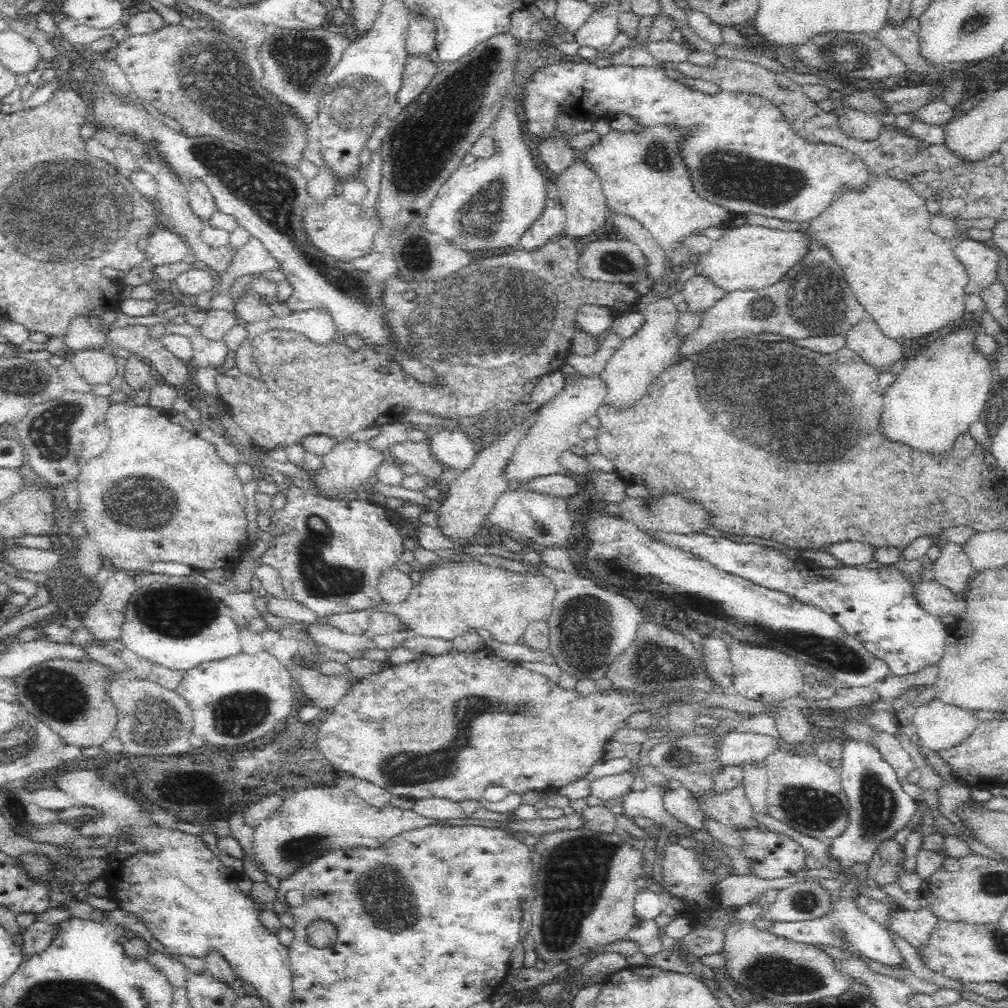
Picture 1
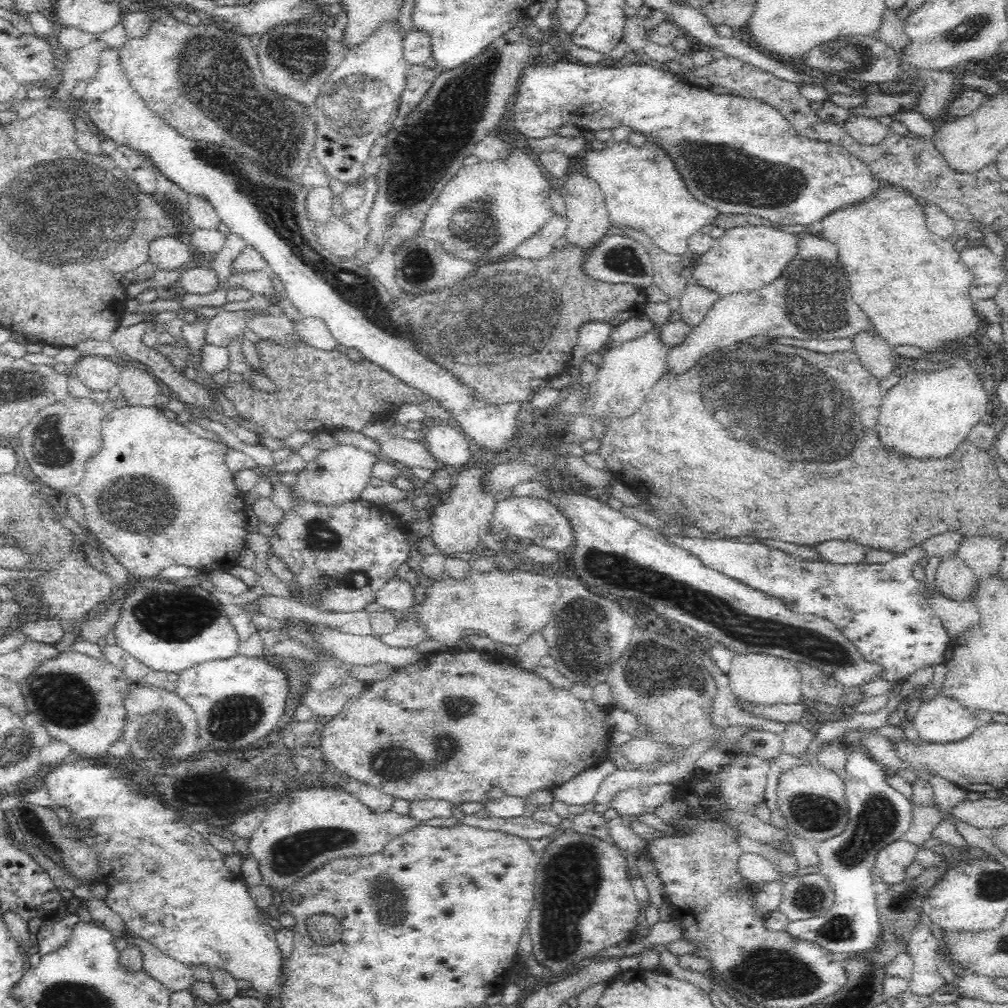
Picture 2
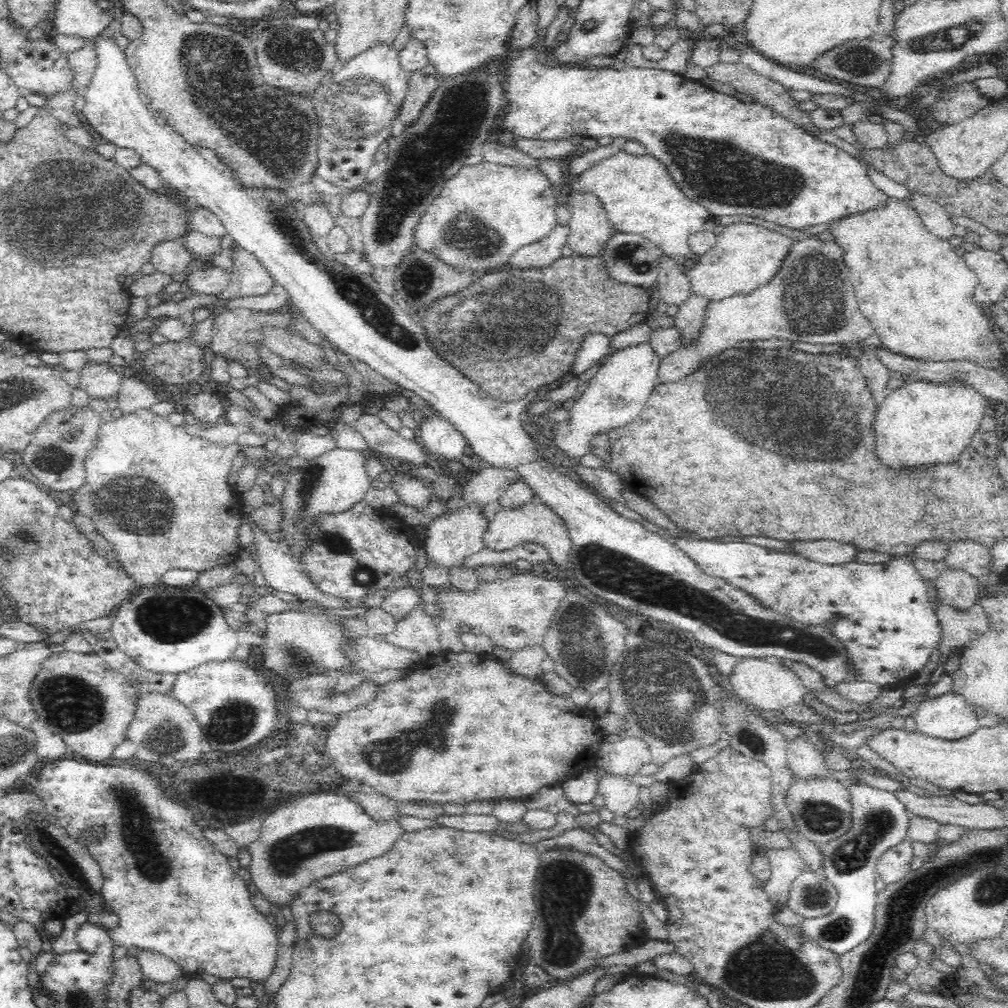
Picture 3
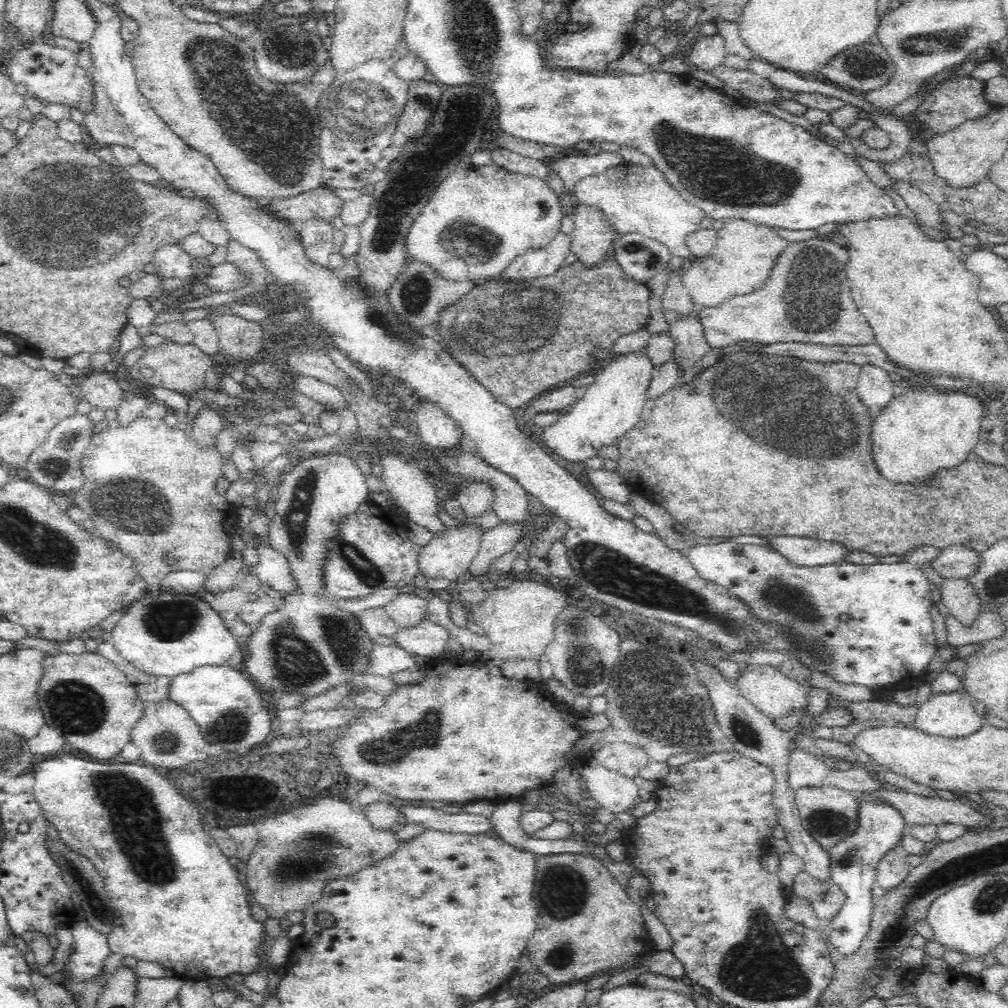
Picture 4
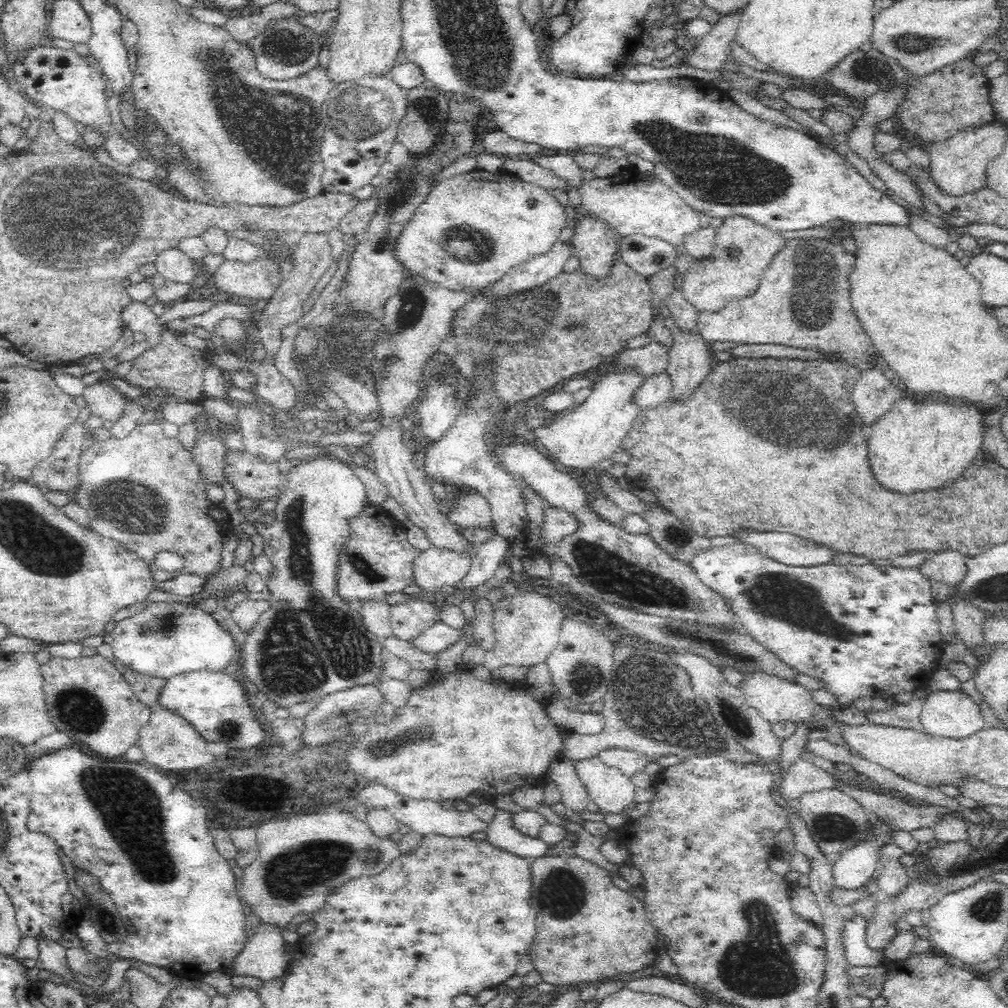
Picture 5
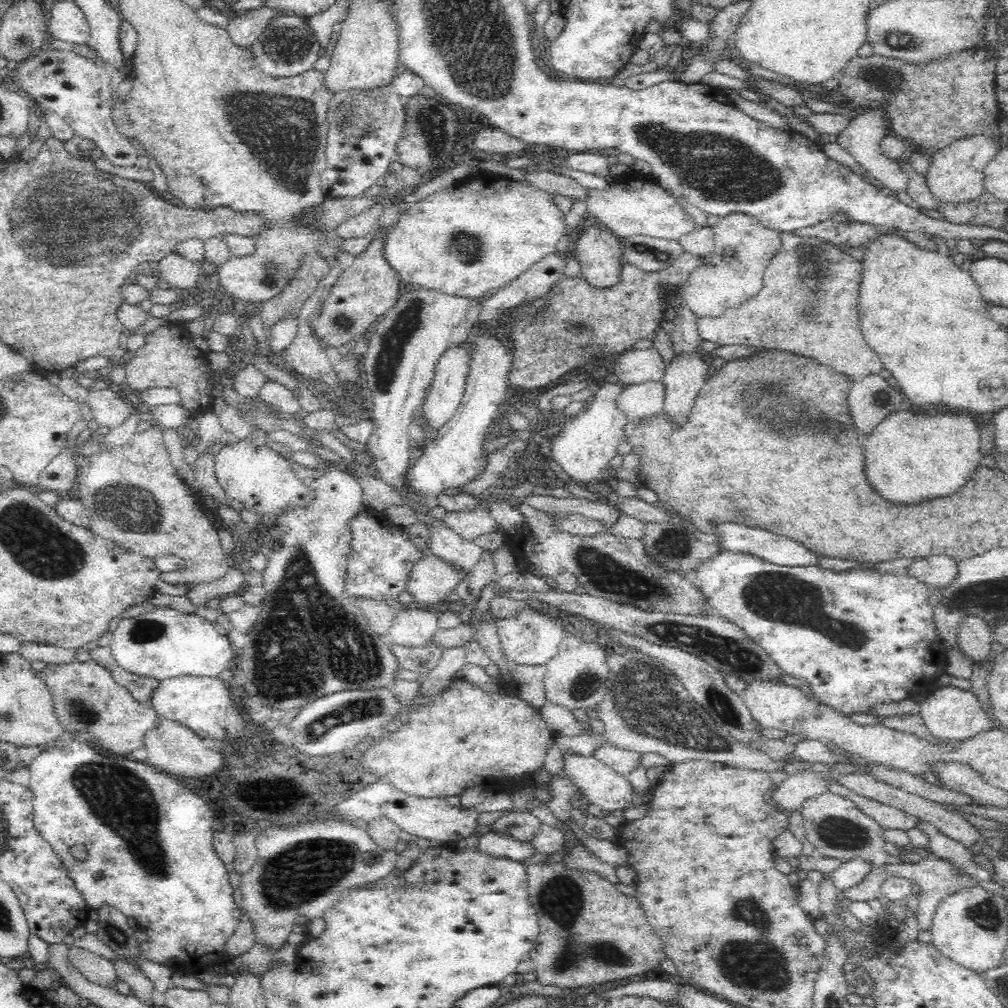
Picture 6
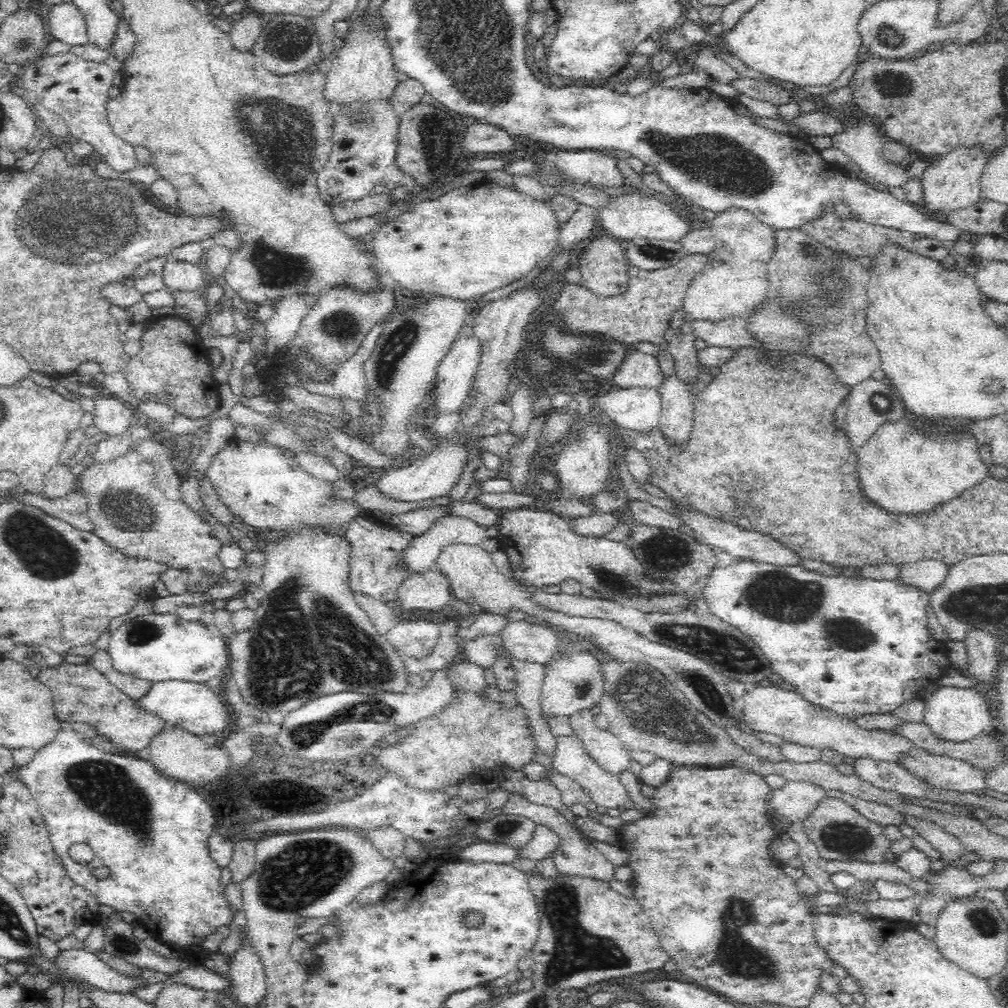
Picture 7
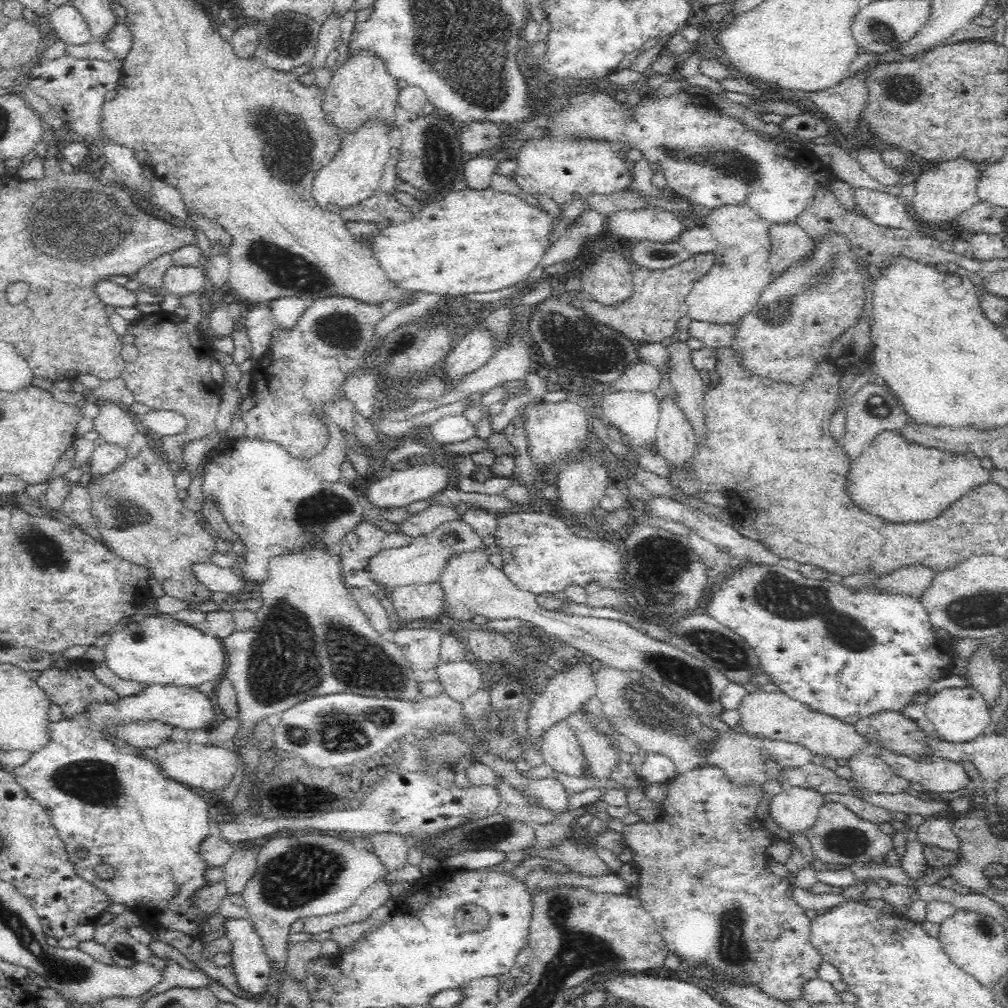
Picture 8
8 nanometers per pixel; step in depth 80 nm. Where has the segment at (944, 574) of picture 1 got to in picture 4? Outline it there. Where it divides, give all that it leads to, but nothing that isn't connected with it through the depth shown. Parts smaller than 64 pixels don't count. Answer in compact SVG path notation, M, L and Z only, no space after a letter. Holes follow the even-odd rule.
M966 577L943 578L938 588L948 612L966 625L983 609L974 585Z

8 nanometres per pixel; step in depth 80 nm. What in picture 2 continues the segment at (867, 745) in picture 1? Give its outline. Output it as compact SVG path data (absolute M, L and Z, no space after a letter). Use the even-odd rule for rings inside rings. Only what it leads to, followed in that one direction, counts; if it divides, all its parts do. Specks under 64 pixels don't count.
M862 746L847 748L845 769L841 775L849 807L848 826L837 837L816 844L820 860L818 868L835 893L834 904L826 914L788 921L782 930L792 938L816 943L837 956L841 953L860 955L880 948L882 923L875 904L875 896L880 888L873 864L878 852L890 842L900 839L915 822L911 800L888 784L888 777L891 776L889 771L870 753L865 754Z

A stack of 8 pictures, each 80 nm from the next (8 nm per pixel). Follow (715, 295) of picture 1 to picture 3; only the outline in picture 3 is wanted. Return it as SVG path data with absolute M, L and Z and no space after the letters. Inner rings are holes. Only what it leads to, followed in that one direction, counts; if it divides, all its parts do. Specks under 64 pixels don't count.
M690 292L690 296L684 300L684 304L680 304L677 314L675 315L674 325L683 333L685 342L692 342L700 328L704 323L704 314L711 300L697 294L696 292Z

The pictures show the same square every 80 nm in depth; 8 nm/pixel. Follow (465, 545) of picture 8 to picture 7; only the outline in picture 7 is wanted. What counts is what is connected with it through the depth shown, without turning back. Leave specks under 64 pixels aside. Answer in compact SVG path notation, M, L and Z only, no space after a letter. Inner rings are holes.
M456 514L448 515L434 523L424 534L414 537L412 546L404 554L404 560L408 563L410 572L423 571L434 565L438 554L440 554L440 547L450 543L478 545L484 540L486 534L488 534L488 528L486 528L486 525L476 522L476 519L470 519Z

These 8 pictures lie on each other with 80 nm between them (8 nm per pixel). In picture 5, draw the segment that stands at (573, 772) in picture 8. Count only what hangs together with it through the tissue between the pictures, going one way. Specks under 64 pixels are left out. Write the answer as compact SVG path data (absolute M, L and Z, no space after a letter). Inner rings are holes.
M597 757L578 763L574 762L574 764L580 781L584 784L591 801L600 807L600 812L604 814L621 814L623 811L629 810L630 804L634 802L636 792L630 778L620 773L620 770L603 764Z

